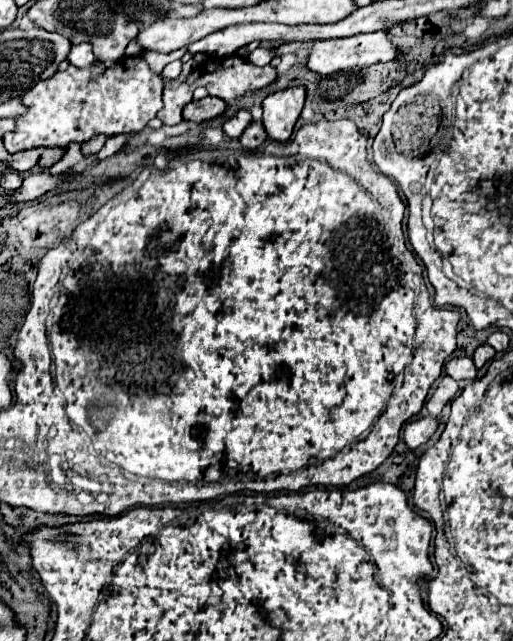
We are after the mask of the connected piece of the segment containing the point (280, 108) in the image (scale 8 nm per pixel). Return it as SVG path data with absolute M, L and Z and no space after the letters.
M285 88L263 100L263 126L269 138L287 142L305 104L305 88Z

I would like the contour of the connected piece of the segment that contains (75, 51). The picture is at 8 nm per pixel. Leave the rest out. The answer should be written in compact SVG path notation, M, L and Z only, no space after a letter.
M79 44L79 46L73 46L67 60L77 66L77 68L89 68L89 64L95 64L97 58L93 56L93 50L91 50L91 44Z

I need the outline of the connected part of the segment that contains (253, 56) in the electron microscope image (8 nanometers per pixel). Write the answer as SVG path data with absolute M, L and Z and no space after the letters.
M255 48L251 54L249 54L249 62L251 64L255 64L255 66L265 66L265 64L269 64L271 62L271 58L273 56L269 56L269 52L265 50L265 48Z

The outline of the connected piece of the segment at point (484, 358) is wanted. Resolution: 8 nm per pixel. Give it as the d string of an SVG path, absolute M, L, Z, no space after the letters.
M483 344L483 346L479 346L479 348L475 350L475 354L473 354L473 362L475 362L477 368L481 368L485 362L493 360L493 356L495 356L495 350L493 350L489 344Z

